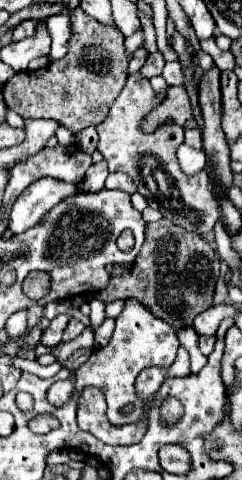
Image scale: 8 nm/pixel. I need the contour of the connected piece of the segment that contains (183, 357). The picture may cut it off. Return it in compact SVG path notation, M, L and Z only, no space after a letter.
M179 347L177 351L177 357L175 357L175 363L167 369L169 377L183 377L183 375L189 375L191 369L189 369L189 355L183 347Z

